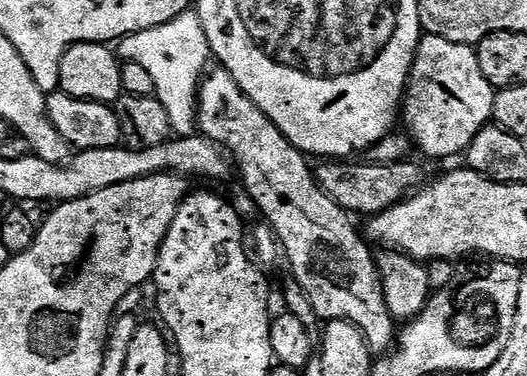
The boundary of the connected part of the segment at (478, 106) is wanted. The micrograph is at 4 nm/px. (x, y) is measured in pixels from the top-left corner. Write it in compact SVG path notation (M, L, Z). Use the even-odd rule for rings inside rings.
M423 34L422 37L420 37L419 47L415 53L415 63L411 66L411 77L407 80L407 92L401 107L402 125L403 122L407 125L408 131L406 130L406 133L409 135L410 141L414 143L414 145L416 142L416 144L419 145L429 157L451 158L454 154L462 155L469 148L469 144L473 144L473 136L477 136L477 132L481 132L481 128L491 122L495 91L495 87L489 84L489 80L485 80L485 76L481 76L481 64L477 64L475 51L470 45L468 45L468 43L445 40L441 36L433 36L432 34Z

